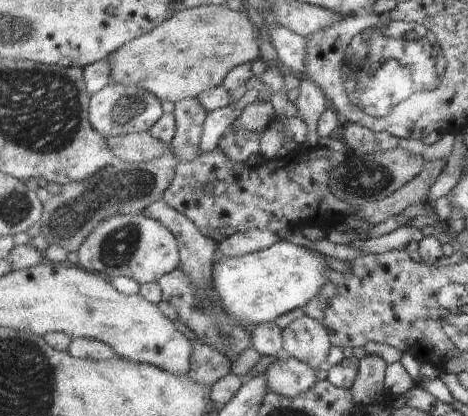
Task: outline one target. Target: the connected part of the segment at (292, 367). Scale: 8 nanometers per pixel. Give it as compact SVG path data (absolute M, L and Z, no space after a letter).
M282 355L266 370L271 392L294 400L318 383L318 369L304 361Z

